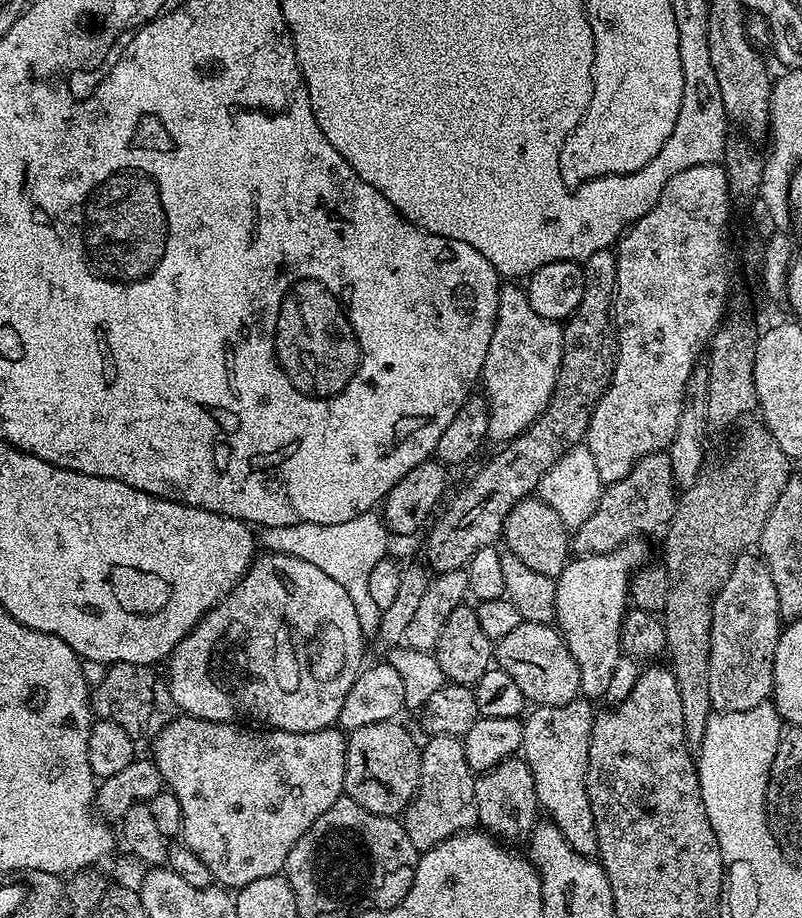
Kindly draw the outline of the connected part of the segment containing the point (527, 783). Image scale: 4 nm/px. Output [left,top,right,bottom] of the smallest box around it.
[474,755,542,842]

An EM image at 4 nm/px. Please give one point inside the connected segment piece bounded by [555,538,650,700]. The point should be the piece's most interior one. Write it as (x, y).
(592, 593)

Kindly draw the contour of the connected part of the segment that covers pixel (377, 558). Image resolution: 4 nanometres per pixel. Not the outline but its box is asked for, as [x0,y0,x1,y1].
[258,511,390,634]

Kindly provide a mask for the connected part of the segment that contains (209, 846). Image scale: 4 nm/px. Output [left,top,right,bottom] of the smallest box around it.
[154,714,348,890]

